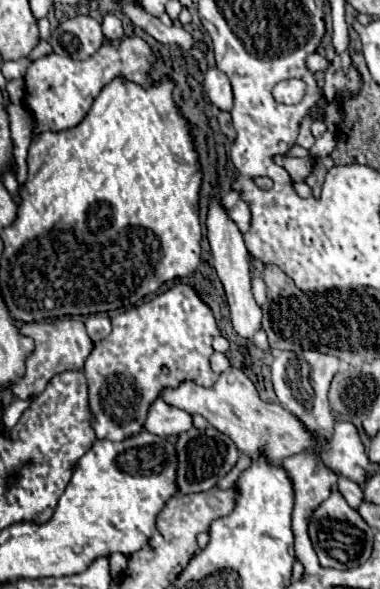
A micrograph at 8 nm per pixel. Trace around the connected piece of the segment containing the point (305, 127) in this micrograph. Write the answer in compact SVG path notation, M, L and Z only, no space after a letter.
M305 117L305 121L301 123L301 129L299 129L299 139L297 139L297 145L305 147L305 149L309 149L309 147L315 143L315 137L309 133L309 127L311 127L311 123L313 123L313 121L315 121L315 119Z

